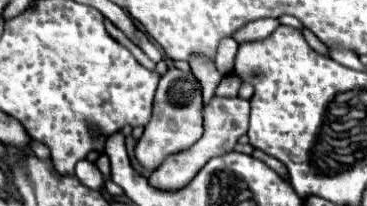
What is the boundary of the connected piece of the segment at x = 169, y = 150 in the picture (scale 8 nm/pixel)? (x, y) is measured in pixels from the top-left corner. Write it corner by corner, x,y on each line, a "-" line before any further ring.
169,68
159,80
155,100
153,100
151,120
145,126
145,132
135,146
135,156
139,164
147,172
153,172
163,162
163,158
167,158
169,154
175,154
179,150
193,146
203,134
201,110
203,110
203,100
201,100
201,86
197,78
191,72

